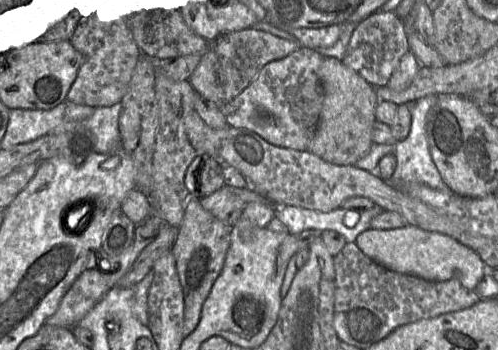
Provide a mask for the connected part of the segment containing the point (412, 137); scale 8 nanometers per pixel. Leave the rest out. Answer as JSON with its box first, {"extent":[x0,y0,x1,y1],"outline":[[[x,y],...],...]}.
{"extent":[389,95,448,189],"outline":[[[428,95],[406,103],[409,104],[412,113],[412,123],[409,135],[405,139],[396,142],[395,145],[394,154],[396,156],[397,166],[389,180],[392,186],[405,186],[407,183],[418,182],[434,189],[448,189],[432,159],[427,135],[428,115],[435,102],[435,97],[434,95]]]}

